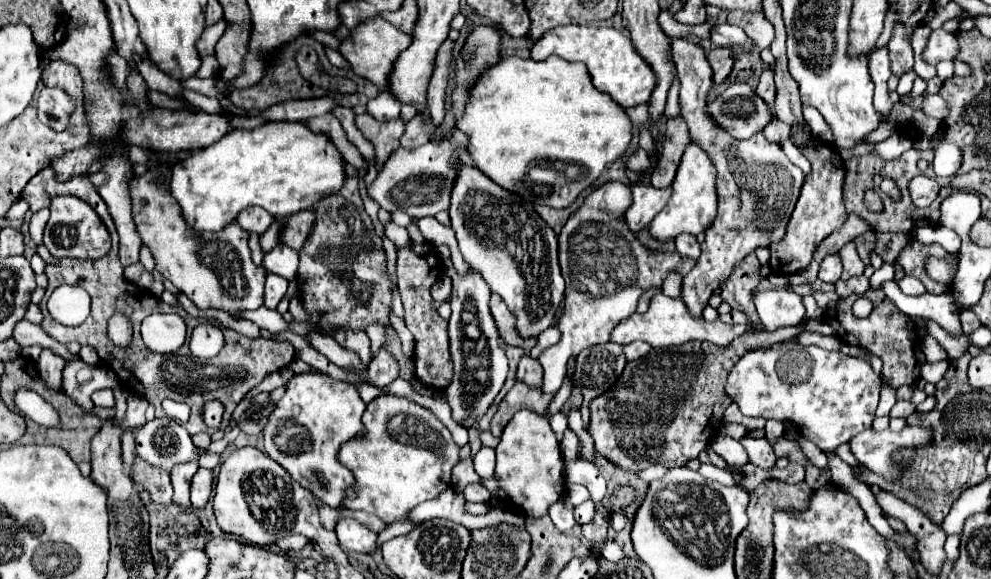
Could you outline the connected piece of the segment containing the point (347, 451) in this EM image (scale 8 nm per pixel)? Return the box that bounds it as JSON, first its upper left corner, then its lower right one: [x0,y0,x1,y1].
[337,395,459,523]

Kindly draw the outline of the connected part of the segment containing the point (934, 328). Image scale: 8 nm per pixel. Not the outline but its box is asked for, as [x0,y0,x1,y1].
[929,321,971,359]

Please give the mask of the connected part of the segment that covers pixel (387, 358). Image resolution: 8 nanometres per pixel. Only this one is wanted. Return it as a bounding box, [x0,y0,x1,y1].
[369,351,399,387]

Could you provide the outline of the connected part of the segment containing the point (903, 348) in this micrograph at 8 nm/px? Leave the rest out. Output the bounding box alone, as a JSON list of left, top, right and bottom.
[825,291,925,387]

